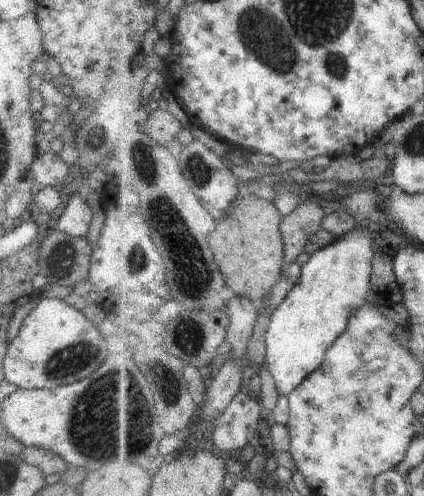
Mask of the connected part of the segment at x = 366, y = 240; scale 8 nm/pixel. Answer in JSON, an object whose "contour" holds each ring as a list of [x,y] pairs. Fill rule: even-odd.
{"contour":[[[370,226],[367,232],[354,231],[313,254],[303,265],[300,283],[290,292],[289,298],[274,310],[266,331],[265,361],[280,394],[289,396],[324,365],[328,350],[347,333],[352,314],[368,301],[368,295],[372,295],[372,263],[376,253],[376,241],[372,235],[374,229]]]}

